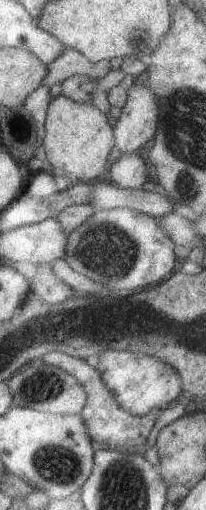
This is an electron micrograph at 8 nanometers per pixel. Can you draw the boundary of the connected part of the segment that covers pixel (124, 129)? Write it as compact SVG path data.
M132 86L130 105L123 109L123 114L116 126L117 146L124 155L140 153L146 142L156 135L158 127L158 99L150 87Z

